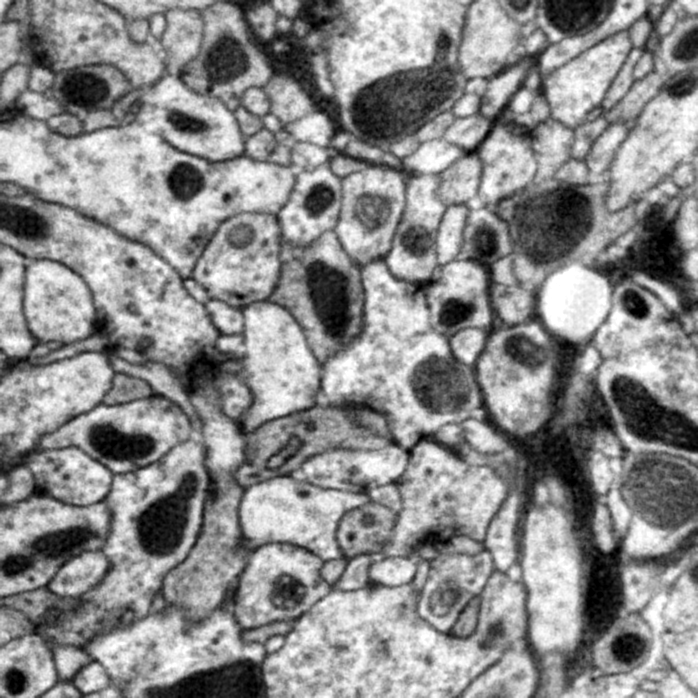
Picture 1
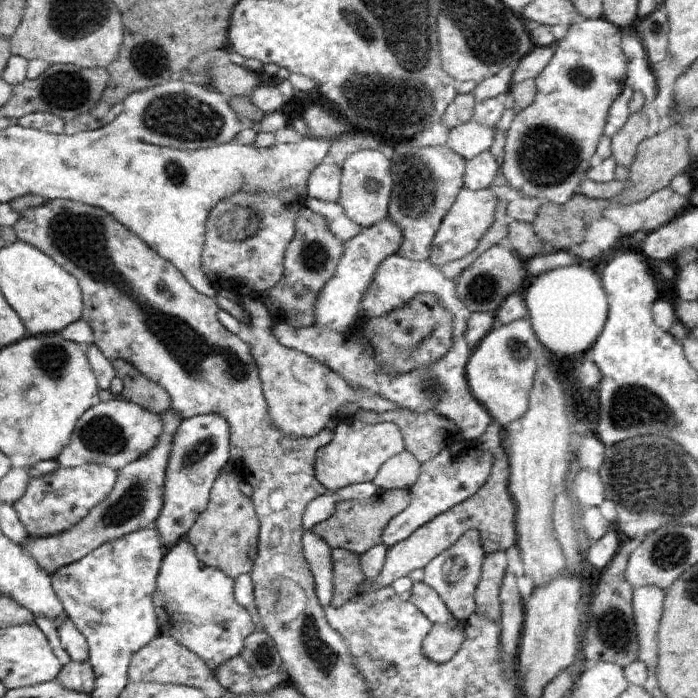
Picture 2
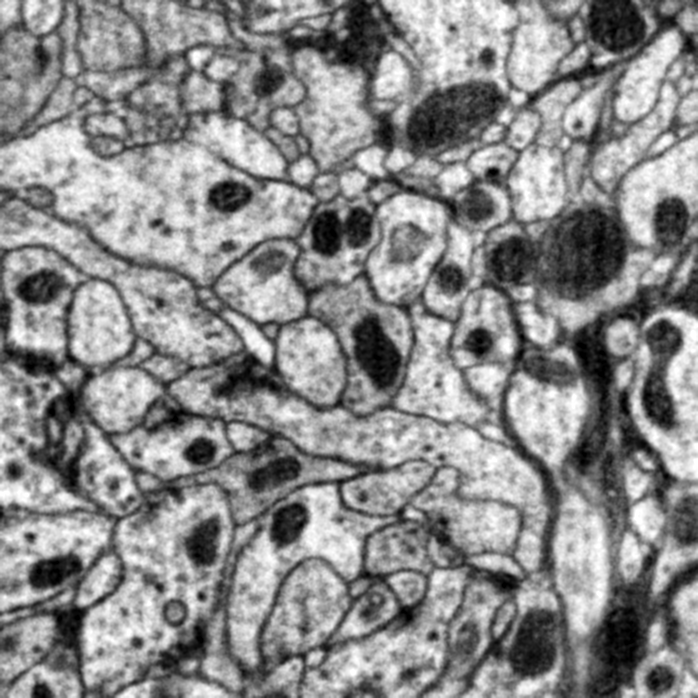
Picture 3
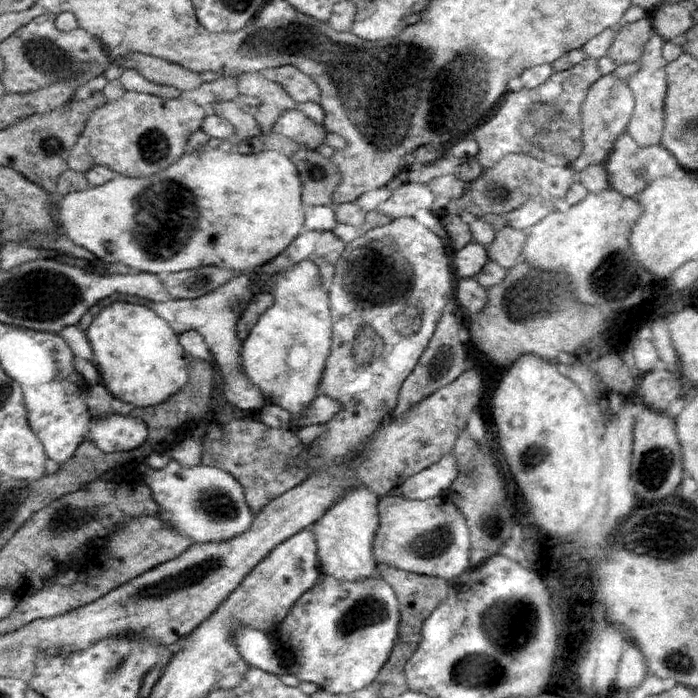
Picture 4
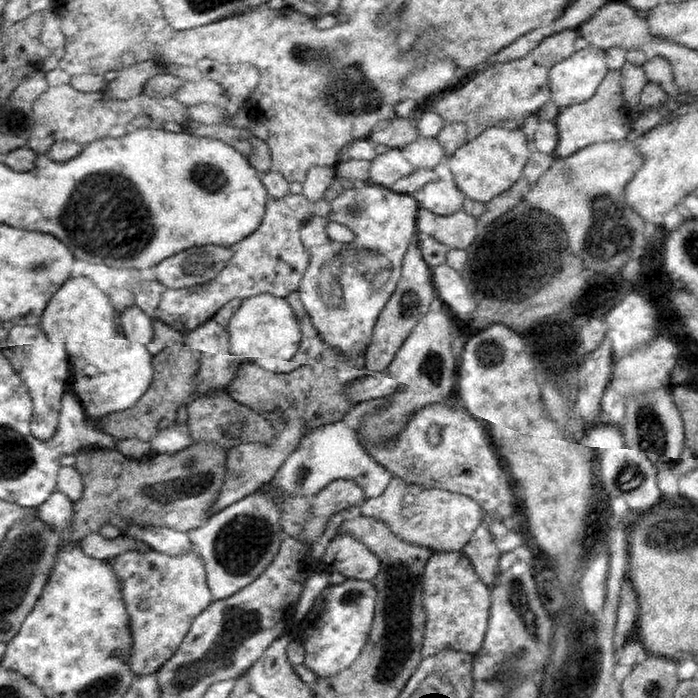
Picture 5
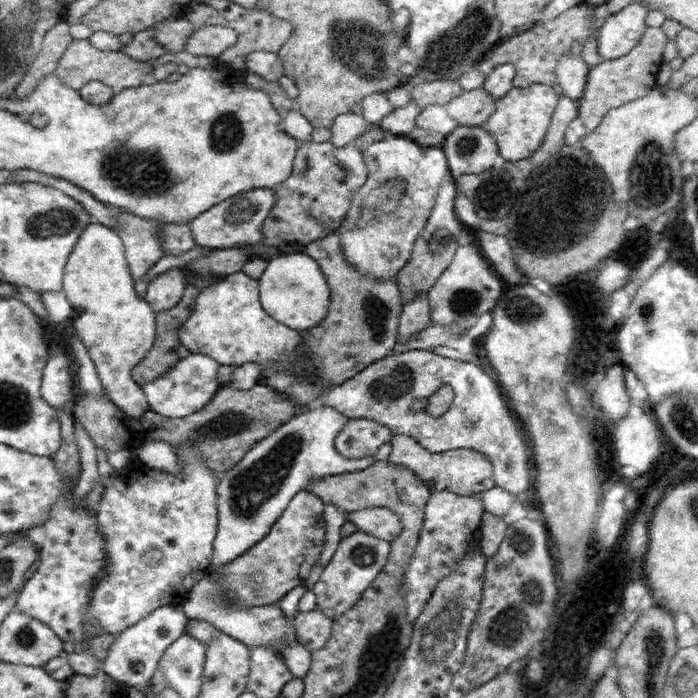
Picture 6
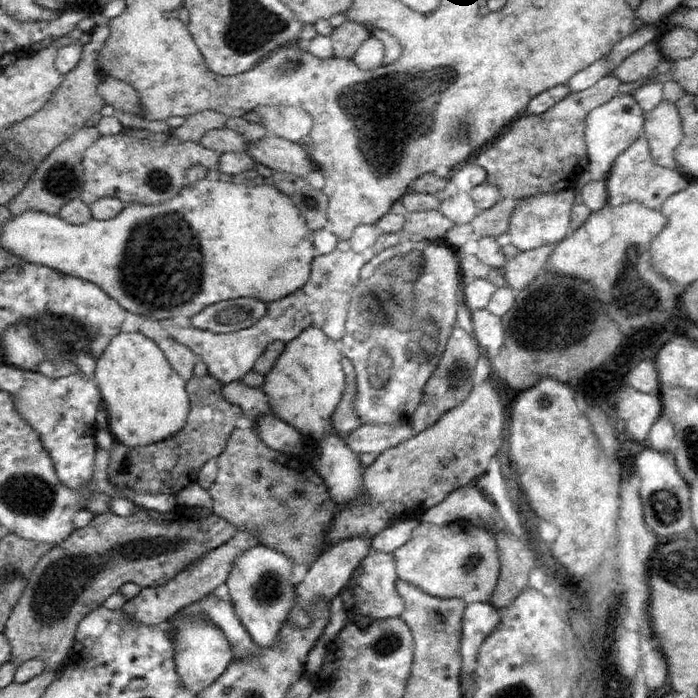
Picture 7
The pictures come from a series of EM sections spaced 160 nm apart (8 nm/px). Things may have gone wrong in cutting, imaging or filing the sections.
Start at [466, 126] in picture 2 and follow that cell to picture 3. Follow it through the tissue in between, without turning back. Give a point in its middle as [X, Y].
[456, 177]

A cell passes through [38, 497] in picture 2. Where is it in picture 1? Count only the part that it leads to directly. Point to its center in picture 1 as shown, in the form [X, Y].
[71, 476]

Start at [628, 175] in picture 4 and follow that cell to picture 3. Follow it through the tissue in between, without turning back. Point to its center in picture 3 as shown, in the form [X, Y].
[612, 161]

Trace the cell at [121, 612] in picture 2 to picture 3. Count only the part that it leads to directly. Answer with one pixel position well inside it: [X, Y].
[104, 579]

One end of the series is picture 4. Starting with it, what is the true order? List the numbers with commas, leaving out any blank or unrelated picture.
4, 7, 5, 6, 3, 1, 2

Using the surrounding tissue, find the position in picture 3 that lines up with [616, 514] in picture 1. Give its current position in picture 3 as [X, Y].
[647, 536]

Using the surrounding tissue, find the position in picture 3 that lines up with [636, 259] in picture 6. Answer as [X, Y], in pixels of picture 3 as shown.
[648, 319]

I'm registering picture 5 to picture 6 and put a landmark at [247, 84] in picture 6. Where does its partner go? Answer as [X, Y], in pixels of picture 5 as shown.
[214, 128]

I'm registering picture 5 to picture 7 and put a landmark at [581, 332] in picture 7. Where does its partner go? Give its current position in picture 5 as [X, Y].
[538, 286]

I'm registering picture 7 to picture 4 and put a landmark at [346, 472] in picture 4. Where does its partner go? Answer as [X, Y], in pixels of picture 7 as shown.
[365, 505]

